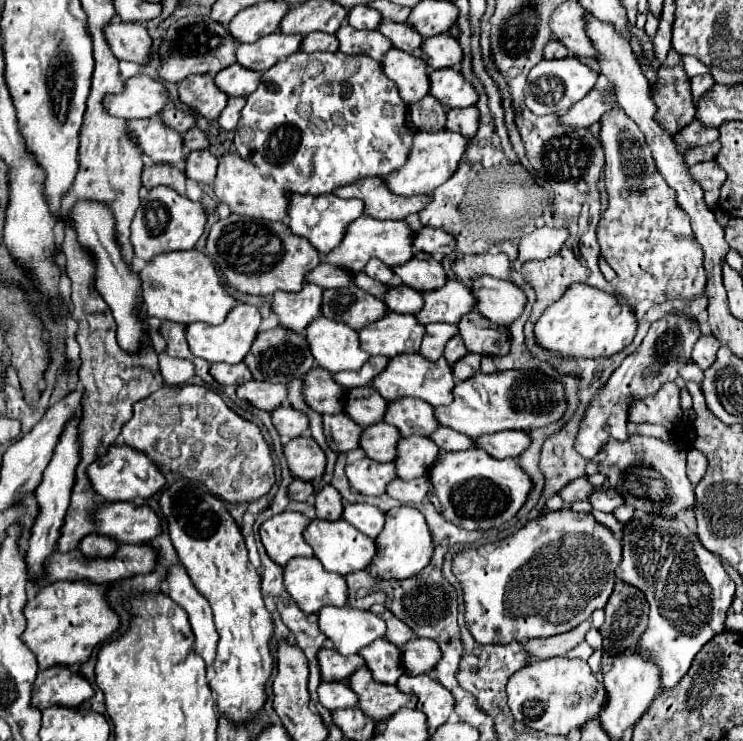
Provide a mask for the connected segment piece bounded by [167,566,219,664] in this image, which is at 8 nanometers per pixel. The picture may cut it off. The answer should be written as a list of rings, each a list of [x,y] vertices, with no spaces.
[[[173,566],[167,574],[169,596],[177,602],[187,614],[195,634],[195,654],[199,654],[207,664],[215,660],[217,648],[217,630],[213,624],[213,612],[207,600],[195,590],[189,574],[181,566]]]

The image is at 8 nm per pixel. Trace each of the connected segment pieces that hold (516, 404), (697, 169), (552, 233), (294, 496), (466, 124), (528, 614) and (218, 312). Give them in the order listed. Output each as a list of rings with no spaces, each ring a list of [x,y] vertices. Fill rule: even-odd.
[[[513,368],[505,372],[495,372],[495,374],[475,374],[473,378],[459,382],[453,388],[453,396],[455,396],[453,404],[435,408],[435,416],[441,428],[437,428],[431,434],[433,442],[447,452],[475,448],[473,438],[479,438],[485,434],[495,434],[503,430],[533,430],[539,426],[555,424],[567,412],[563,384],[559,380],[549,380],[549,376],[537,368],[529,368],[529,370]],[[443,426],[453,430],[447,430]]]
[[[715,159],[697,163],[689,168],[692,178],[695,178],[703,192],[705,192],[705,202],[715,208],[717,202],[719,202],[719,188],[721,184],[725,182],[727,174],[725,170],[719,168],[719,164],[715,162]]]
[[[549,226],[535,228],[531,234],[521,238],[519,260],[527,262],[527,260],[549,258],[561,250],[561,246],[567,238],[569,238],[567,228],[549,228]]]
[[[295,478],[289,486],[289,498],[291,500],[309,500],[313,496],[313,484],[311,482],[303,482],[299,478]]]
[[[475,106],[455,108],[447,112],[447,130],[459,132],[467,138],[479,130],[479,110]]]
[[[563,508],[529,520],[501,542],[457,554],[453,558],[453,574],[463,586],[469,632],[481,644],[509,644],[513,640],[549,638],[575,628],[595,610],[605,608],[615,588],[615,568],[621,562],[621,552],[621,540],[607,526],[599,524],[593,514]]]
[[[185,250],[185,252],[167,252],[159,258],[147,262],[141,270],[143,280],[143,302],[147,306],[147,316],[159,320],[171,320],[181,324],[191,322],[207,322],[219,324],[225,322],[227,314],[235,308],[237,300],[227,292],[225,284],[221,282],[213,262],[199,250]]]

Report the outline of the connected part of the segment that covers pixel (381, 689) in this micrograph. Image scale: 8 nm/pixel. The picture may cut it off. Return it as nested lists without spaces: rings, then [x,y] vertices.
[[[367,666],[359,668],[347,682],[359,696],[359,708],[375,722],[385,720],[401,708],[417,708],[417,698],[413,694],[401,692],[395,684],[375,682]]]

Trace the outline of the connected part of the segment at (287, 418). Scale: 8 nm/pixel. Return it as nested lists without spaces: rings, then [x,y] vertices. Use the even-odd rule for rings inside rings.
[[[279,406],[271,412],[273,424],[279,430],[281,438],[299,438],[305,430],[309,430],[307,426],[307,416],[299,410],[295,410],[293,406]]]

